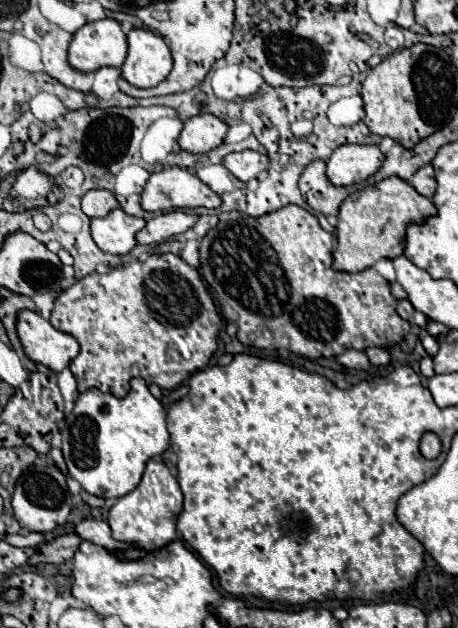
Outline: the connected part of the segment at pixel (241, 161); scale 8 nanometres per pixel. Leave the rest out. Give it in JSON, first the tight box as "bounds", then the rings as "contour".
{"bounds":[222,150,270,182],"contour":[[[242,150],[242,152],[232,152],[224,158],[222,162],[238,180],[248,182],[250,178],[256,178],[260,172],[268,170],[270,160],[266,154],[254,152],[254,150]]]}

